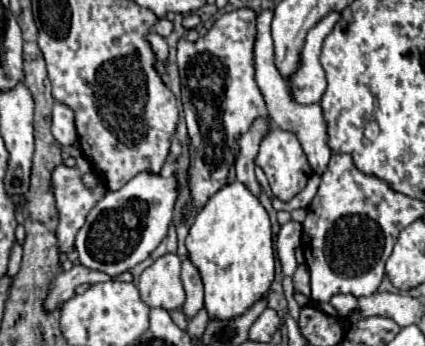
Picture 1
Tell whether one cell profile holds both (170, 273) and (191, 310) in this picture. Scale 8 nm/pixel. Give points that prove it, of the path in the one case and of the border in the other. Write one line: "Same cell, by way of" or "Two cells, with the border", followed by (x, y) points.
Two cells, with the border (181, 309), (184, 306), (186, 300), (186, 292), (184, 291), (180, 279), (182, 257)

